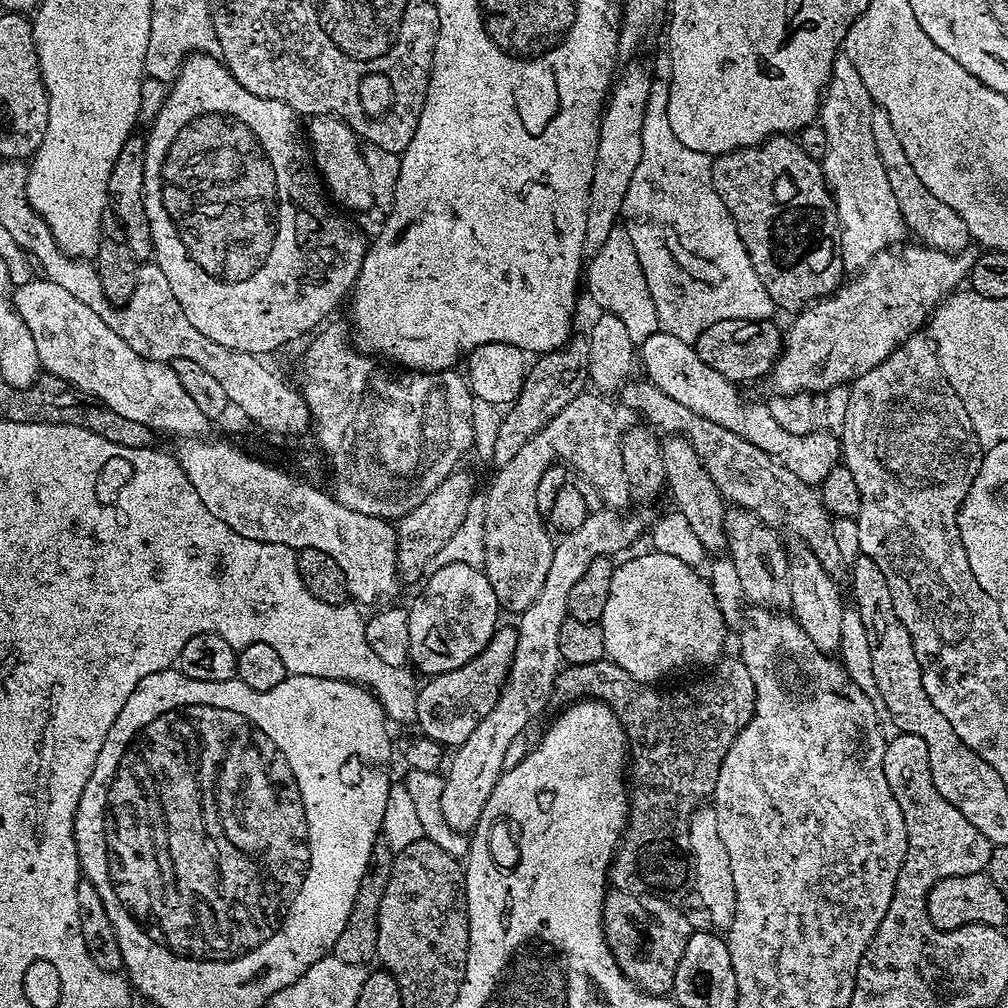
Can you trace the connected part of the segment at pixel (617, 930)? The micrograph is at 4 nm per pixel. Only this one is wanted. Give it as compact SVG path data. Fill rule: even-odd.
M609 891L602 906L604 941L616 959L622 974L641 992L650 996L671 993L684 943L694 929L688 925L679 907L667 904L656 894Z

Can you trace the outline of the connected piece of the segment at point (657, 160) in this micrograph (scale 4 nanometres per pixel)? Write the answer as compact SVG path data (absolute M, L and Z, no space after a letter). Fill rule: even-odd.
M660 82L653 83L650 96L646 102L644 121L640 130L640 157L638 158L638 164L634 166L633 176L630 178L630 184L626 190L624 205L620 211L622 227L628 232L630 242L633 243L634 250L637 252L637 262L641 264L642 274L645 275L646 286L649 287L650 298L653 299L654 308L657 311L659 327L663 331L675 336L675 338L695 342L706 329L714 326L714 322L726 322L727 320L772 320L775 317L774 314L777 315L778 312L776 303L772 301L770 294L766 294L766 286L762 286L760 277L757 276L754 266L750 262L750 254L740 247L738 230L734 226L726 206L722 206L722 198L718 198L718 194L712 185L713 157L707 156L704 152L695 152L686 146L682 146L682 142L678 142L678 138L670 130L666 115L667 111L668 85L664 82L661 82L661 84Z

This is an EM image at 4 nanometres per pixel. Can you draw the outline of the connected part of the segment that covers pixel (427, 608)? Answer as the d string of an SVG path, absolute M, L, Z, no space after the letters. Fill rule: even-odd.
M454 562L435 569L431 575L420 597L408 608L408 658L411 667L417 673L425 672L428 678L466 666L474 655L468 647L479 636L487 637L496 630L496 615L502 612L499 598L480 568Z

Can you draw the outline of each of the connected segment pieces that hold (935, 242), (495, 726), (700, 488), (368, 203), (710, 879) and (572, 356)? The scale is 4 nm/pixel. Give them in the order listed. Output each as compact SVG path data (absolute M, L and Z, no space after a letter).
M873 107L870 130L874 130L874 146L878 146L878 158L882 158L882 166L886 166L886 178L890 182L890 190L894 190L894 198L898 198L898 210L902 214L907 231L917 236L921 245L936 248L940 252L963 252L969 247L970 237L966 230L966 222L941 202L934 198L926 186L922 186L922 178L914 174L914 166L910 166L910 158L906 158L906 150L902 150L902 142L898 142L898 134L894 134L894 126L890 126L890 118L886 112Z
M596 510L589 511L588 515L585 516L584 521L582 522L582 526L578 526L572 532L566 532L561 535L559 539L555 541L555 548L553 550L553 558L550 561L550 568L546 572L545 581L542 582L542 586L540 588L540 593L536 597L534 597L529 602L529 606L523 612L519 613L518 620L520 620L520 624L517 623L515 625L516 629L516 649L514 650L514 658L512 659L512 665L510 666L510 670L508 671L508 679L504 681L504 688L500 691L500 697L498 698L498 702L495 706L490 710L488 714L486 714L486 718L482 718L482 722L478 722L478 726L474 726L474 734L470 734L470 738L466 738L466 742L462 742L455 749L456 752L452 756L452 761L447 761L446 768L448 766L448 772L445 771L443 773L444 777L444 785L442 786L442 818L446 820L446 826L450 826L456 832L463 832L465 834L471 833L473 829L475 829L476 823L478 822L478 818L482 818L482 810L486 806L486 798L490 798L490 790L494 790L494 786L498 782L498 778L500 777L500 773L504 771L506 767L506 761L504 759L508 756L508 751L512 748L512 739L515 738L516 735L519 734L520 731L523 730L524 727L527 726L528 723L531 722L532 719L535 718L536 715L539 714L540 711L543 710L544 707L548 704L548 695L553 695L554 685L556 683L556 677L558 675L558 669L561 667L562 659L558 650L558 634L559 630L562 629L562 626L565 620L569 619L568 615L568 599L570 598L570 589L574 586L574 582L578 582L578 578L582 578L582 574L586 572L590 562L594 559L595 556L607 556L609 558L615 557L615 552L624 552L627 553L632 543L635 542L636 539L640 536L640 524L635 520L632 516L622 516L626 514L621 514L616 510L601 510L602 512L596 512Z
M676 434L667 437L661 443L661 456L665 470L665 481L668 490L672 492L675 511L680 512L682 518L686 518L686 522L690 524L695 537L698 538L698 542L705 550L712 553L720 548L721 551L725 547L723 515L726 506L723 498L717 492L717 488L703 470L694 448L684 435Z
M327 116L309 119L306 124L306 140L310 145L312 163L327 195L337 205L340 203L342 207L349 208L352 212L371 209L373 203L369 170L364 162L361 141L349 124L345 124L339 118Z
M696 806L691 812L692 817L688 820L688 845L686 845L690 857L690 884L696 887L695 899L700 901L706 914L710 914L711 927L716 930L726 930L732 924L736 909L734 874L730 874L730 857L726 855L726 845L718 835L715 807Z
M569 339L568 343L552 352L537 355L533 359L536 361L533 364L531 361L525 371L522 390L507 411L516 416L517 430L528 437L536 435L567 403L585 391L588 348L583 339L576 339Z

